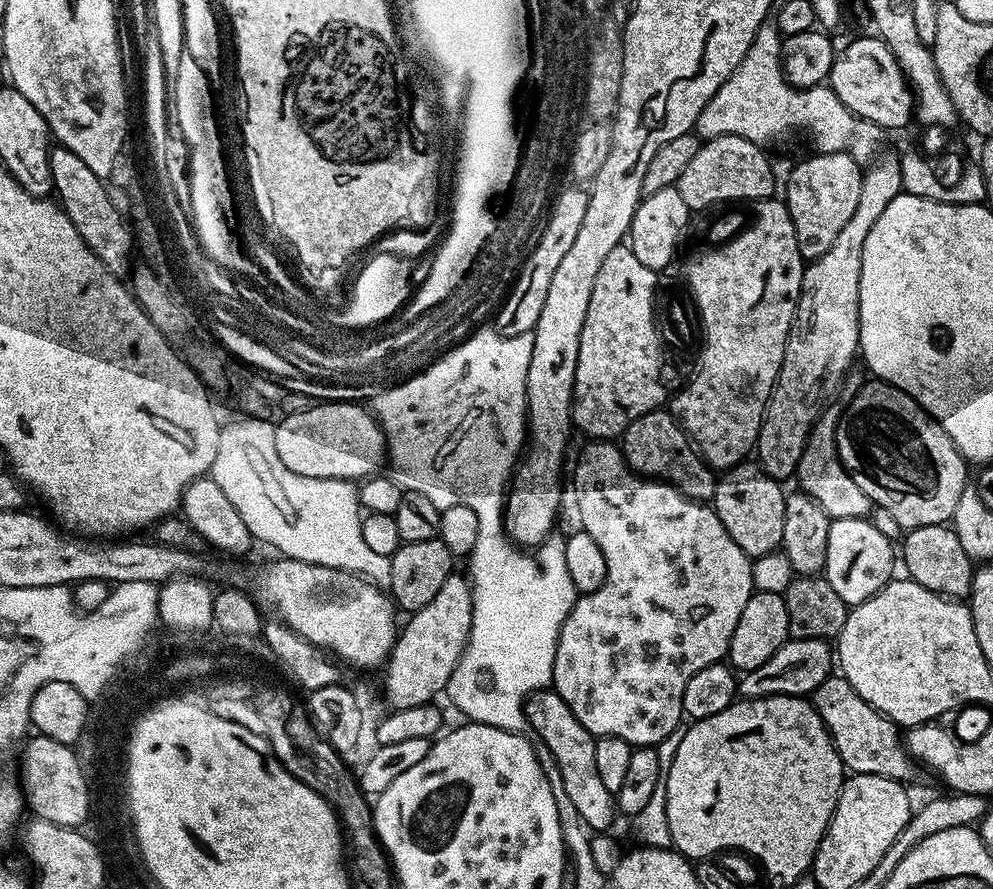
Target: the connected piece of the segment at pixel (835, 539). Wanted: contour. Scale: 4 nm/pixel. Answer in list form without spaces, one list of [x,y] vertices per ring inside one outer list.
[[[842,518],[832,520],[830,523],[830,534],[826,538],[826,562],[822,575],[830,582],[830,587],[838,593],[838,598],[849,606],[855,606],[866,602],[874,594],[878,594],[888,585],[888,581],[893,579],[895,568],[898,568],[898,552],[894,549],[893,541],[888,540],[874,526],[868,518],[859,520],[858,518]]]

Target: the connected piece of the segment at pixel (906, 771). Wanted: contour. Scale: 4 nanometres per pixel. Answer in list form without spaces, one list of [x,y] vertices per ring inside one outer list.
[[[829,674],[810,694],[812,707],[832,735],[832,744],[845,769],[852,774],[878,774],[901,782],[916,776],[918,765],[904,745],[901,725],[872,708],[850,686],[842,674]]]

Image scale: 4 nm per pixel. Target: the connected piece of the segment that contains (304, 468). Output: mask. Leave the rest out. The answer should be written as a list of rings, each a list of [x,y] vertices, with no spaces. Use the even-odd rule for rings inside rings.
[[[316,402],[311,408],[285,415],[270,436],[274,450],[278,450],[280,467],[306,478],[338,478],[353,482],[379,473],[380,463],[386,460],[386,441],[377,417],[364,408],[367,407],[360,402]]]

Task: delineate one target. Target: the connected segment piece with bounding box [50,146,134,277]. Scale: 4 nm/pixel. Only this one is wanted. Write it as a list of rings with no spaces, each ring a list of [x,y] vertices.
[[[63,146],[51,149],[50,170],[55,195],[70,222],[74,222],[74,230],[78,230],[88,249],[103,262],[106,270],[123,277],[134,260],[132,230],[129,221],[114,210],[112,201],[107,197],[105,181],[98,174],[94,174],[94,170],[90,170],[90,166],[86,166],[86,162],[78,158],[78,154]]]

